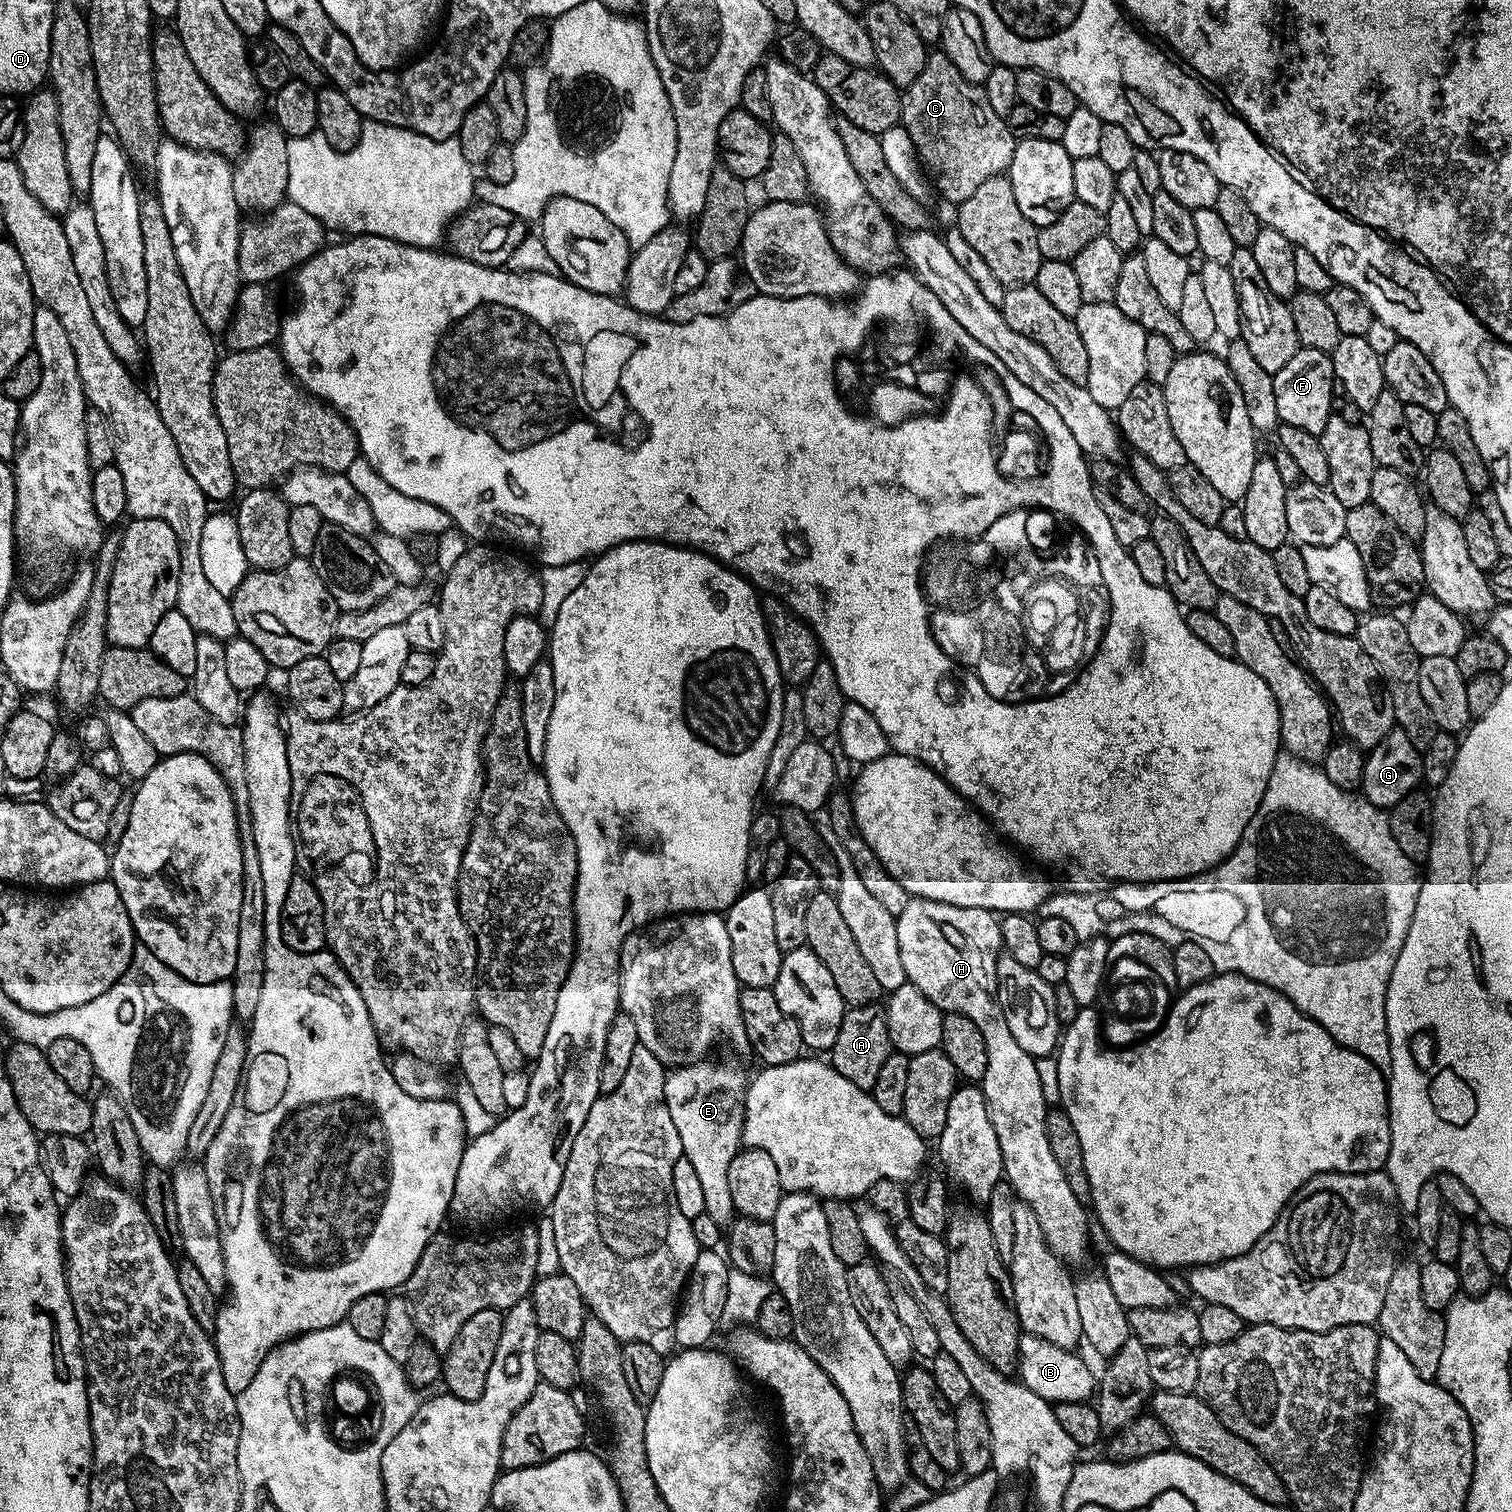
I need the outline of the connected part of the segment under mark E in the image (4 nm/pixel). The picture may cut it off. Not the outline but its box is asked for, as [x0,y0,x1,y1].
[664,1058,746,1226]

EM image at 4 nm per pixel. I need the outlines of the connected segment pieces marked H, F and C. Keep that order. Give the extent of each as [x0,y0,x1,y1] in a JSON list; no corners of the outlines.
[[896,896,1090,1262],[1272,346,1338,436],[902,50,1018,206]]

